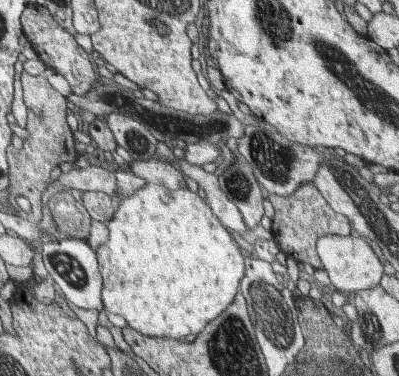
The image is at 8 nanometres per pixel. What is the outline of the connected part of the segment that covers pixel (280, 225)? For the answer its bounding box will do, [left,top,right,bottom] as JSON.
[269,183,354,270]

